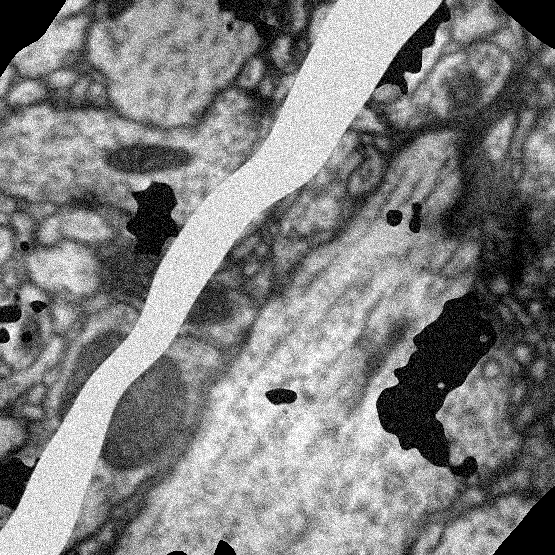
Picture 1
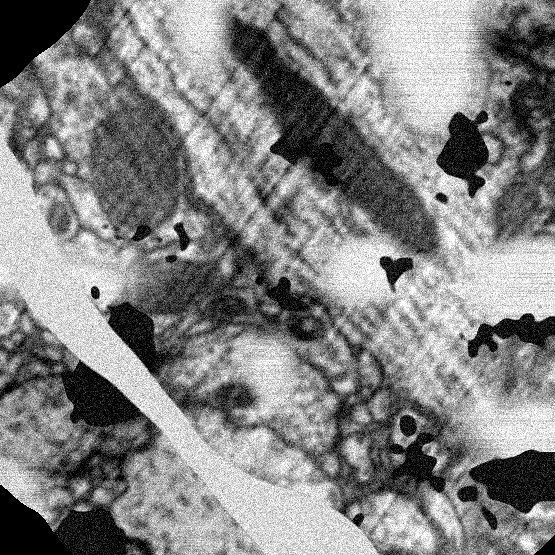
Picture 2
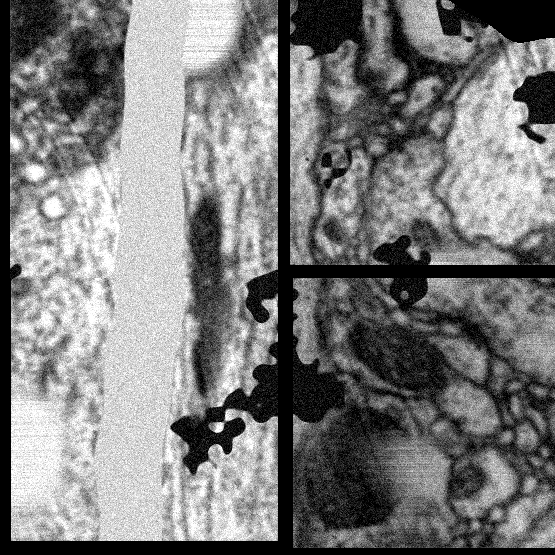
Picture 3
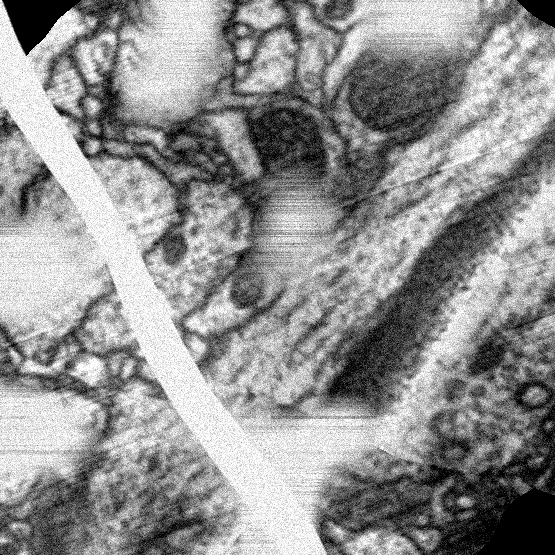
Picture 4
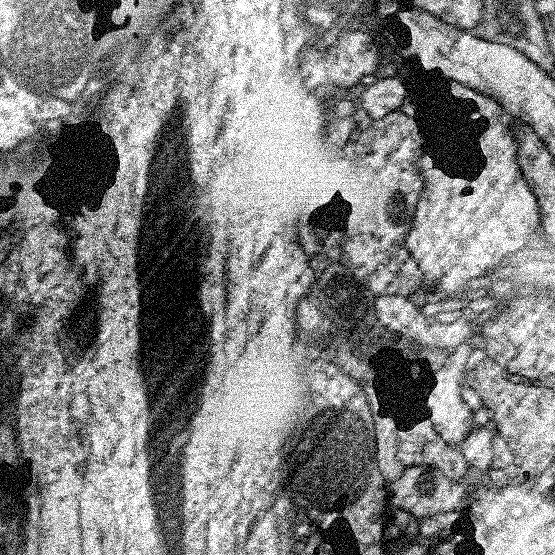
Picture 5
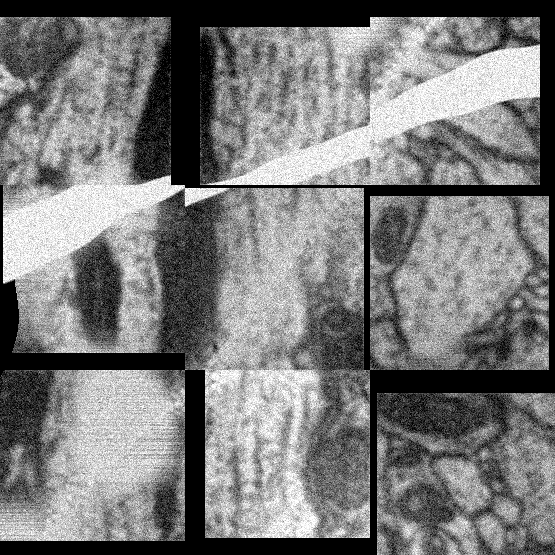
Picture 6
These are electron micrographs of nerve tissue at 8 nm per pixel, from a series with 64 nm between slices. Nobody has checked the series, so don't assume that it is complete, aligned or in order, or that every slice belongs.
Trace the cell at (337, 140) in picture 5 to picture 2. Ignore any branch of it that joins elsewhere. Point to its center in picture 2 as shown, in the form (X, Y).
(371, 378)

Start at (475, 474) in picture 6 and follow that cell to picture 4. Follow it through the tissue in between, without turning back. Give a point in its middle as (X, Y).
(272, 72)

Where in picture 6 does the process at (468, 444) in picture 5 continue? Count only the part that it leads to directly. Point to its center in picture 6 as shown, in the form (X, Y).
(490, 532)

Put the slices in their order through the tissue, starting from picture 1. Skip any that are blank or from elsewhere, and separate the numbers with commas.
1, 3, 2, 4, 5, 6

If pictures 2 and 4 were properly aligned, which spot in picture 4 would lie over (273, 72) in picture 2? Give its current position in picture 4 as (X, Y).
(506, 211)

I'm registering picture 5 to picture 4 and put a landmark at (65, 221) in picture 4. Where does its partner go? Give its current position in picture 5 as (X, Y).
(493, 197)

